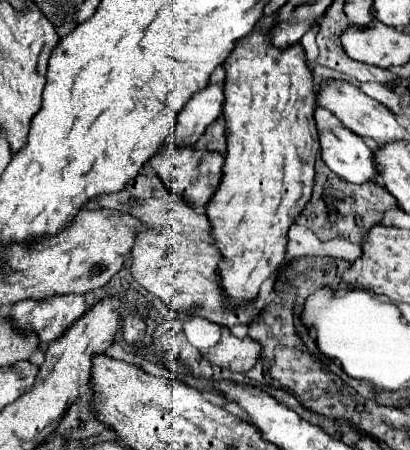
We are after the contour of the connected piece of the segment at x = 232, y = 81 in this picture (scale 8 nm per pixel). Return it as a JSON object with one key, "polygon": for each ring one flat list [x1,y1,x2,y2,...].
{"polygon":[[271,28,267,30,253,30,249,32,245,38,241,38,233,52,229,54,229,58,225,60,225,104,223,104,223,118,227,122,227,154,225,154,225,172,223,172,223,182,219,184,213,200,207,204,207,216,213,224,213,238,217,242,219,252,223,254,223,262,219,268,221,274,221,286,225,288,227,294,227,302,229,304,243,304,249,300,255,300,255,296,259,294,259,286,263,284,263,280,281,264,283,254,285,254,285,244,287,244,287,230,289,226,295,222,295,218,301,214,301,210,305,208,305,204,311,198,311,188,313,188,313,176,315,176,315,158,319,154,319,134,317,134,317,126,315,126,315,118,313,112,317,108,317,92,313,86,313,74,307,66,305,60,305,50,301,44,291,44,287,48,277,48,271,40]]}

